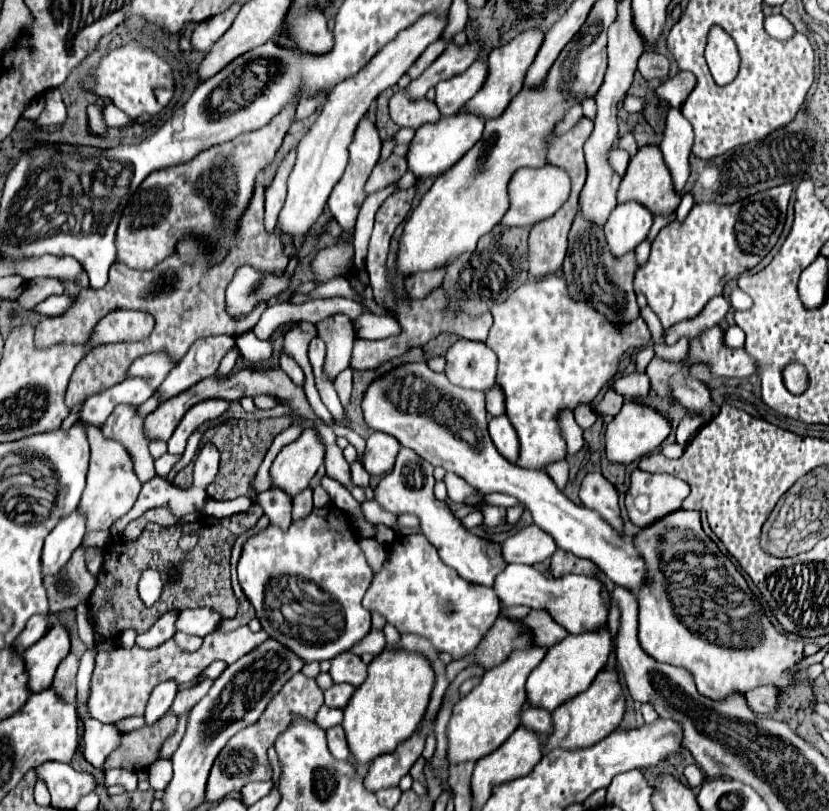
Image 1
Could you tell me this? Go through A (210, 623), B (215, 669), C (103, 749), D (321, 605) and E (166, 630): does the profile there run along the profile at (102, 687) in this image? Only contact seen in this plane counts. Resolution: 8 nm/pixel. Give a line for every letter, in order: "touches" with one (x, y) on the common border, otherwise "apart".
A: touches (211, 633)
B: touches (211, 663)
C: touches (98, 721)
D: touches (265, 631)
E: touches (152, 648)

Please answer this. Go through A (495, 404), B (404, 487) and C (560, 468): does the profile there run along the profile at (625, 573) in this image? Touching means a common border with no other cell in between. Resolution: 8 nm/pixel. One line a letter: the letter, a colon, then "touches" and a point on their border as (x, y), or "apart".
A: touches (484, 403)
B: touches (419, 455)
C: touches (552, 480)

